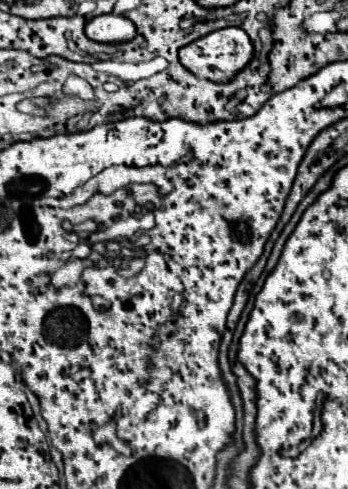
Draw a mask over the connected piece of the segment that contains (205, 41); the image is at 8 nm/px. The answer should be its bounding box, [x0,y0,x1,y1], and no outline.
[179,26,253,82]

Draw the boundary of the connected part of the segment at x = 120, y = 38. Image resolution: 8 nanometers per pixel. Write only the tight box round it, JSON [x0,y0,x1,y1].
[85,14,135,42]

